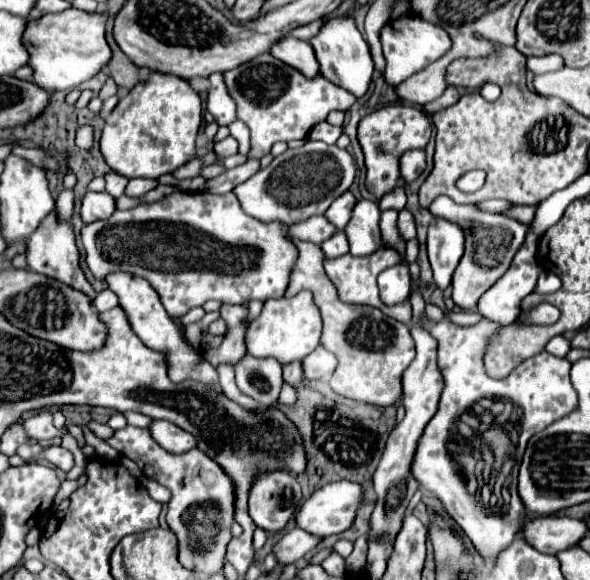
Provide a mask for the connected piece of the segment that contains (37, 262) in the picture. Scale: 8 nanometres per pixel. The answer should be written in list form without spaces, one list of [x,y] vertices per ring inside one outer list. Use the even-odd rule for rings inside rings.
[[[55,211],[49,217],[45,217],[45,221],[41,221],[37,233],[33,233],[33,237],[29,237],[29,241],[27,241],[27,263],[29,263],[29,269],[33,269],[37,273],[43,273],[51,279],[65,283],[65,285],[73,285],[73,289],[79,289],[91,301],[97,295],[93,291],[93,287],[89,285],[89,281],[85,279],[81,267],[79,267],[79,251],[75,245],[73,227],[71,227],[71,223],[59,223]]]

